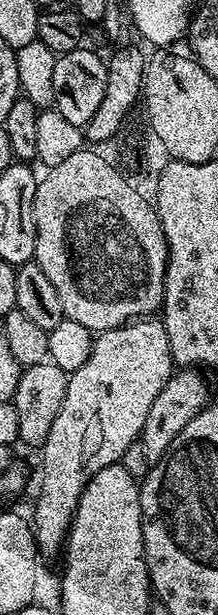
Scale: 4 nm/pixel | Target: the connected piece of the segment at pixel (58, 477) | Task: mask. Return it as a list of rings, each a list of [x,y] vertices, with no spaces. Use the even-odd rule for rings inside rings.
[[[143,317],[132,323],[125,323],[123,327],[101,332],[94,340],[92,353],[88,353],[88,361],[84,361],[80,369],[69,372],[64,405],[60,405],[60,413],[56,413],[52,430],[48,432],[48,437],[40,448],[42,488],[39,489],[38,500],[34,503],[32,526],[34,540],[43,556],[57,556],[63,550],[66,534],[70,532],[70,523],[74,519],[74,511],[78,508],[88,481],[92,481],[92,477],[96,477],[100,469],[113,463],[121,463],[125,451],[133,443],[139,442],[144,421],[148,421],[148,409],[152,409],[152,401],[156,401],[160,389],[164,389],[176,370],[174,359],[170,356],[170,347],[172,348],[172,336],[166,332],[161,318]]]

